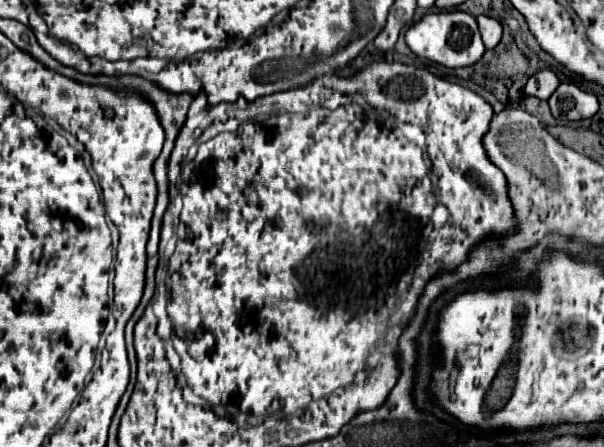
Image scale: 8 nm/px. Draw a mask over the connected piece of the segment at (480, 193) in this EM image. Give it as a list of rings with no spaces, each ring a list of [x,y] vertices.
[[[373,63],[365,67],[359,75],[351,77],[351,81],[345,81],[345,87],[341,91],[343,95],[361,93],[369,99],[371,105],[383,105],[383,109],[393,113],[395,117],[403,113],[403,119],[407,123],[415,123],[425,131],[425,147],[431,161],[431,173],[439,177],[437,195],[443,195],[443,205],[449,209],[449,219],[443,225],[443,267],[436,267],[436,273],[430,273],[431,277],[436,276],[441,270],[452,271],[457,268],[459,263],[465,261],[469,249],[483,237],[503,233],[505,229],[511,229],[515,225],[515,215],[507,197],[507,181],[503,173],[487,159],[481,145],[481,137],[487,131],[487,125],[493,115],[491,105],[481,95],[457,83],[439,79],[427,69],[417,69],[413,65],[403,63]]]

